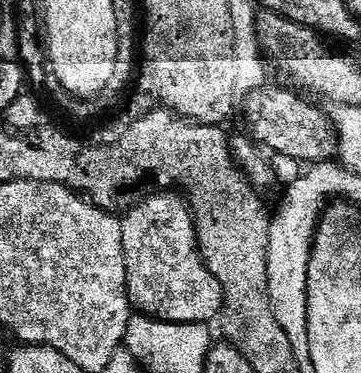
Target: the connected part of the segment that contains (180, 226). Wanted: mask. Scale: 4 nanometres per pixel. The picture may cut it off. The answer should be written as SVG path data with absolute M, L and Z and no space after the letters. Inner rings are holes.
M161 191L152 194L139 201L131 209L123 214L120 226L122 227L122 251L126 259L126 287L128 288L128 301L131 303L133 310L137 314L153 317L156 321L169 321L170 323L194 323L195 325L208 325L212 320L219 318L224 312L224 292L222 291L222 283L218 283L218 279L214 279L214 275L209 271L202 255L200 254L200 246L196 239L196 220L192 217L192 210L189 202L185 200L179 192Z

